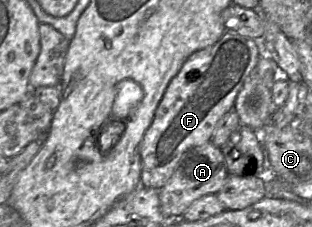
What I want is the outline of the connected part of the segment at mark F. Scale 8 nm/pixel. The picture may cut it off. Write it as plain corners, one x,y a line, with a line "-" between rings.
226,30
214,45
199,50
189,58
193,58
191,69
179,72
169,83
153,118
144,134
140,145
142,162
141,185
146,188
161,189
175,171
181,157
189,149
211,141
219,120
234,108
235,99
248,76
257,68
262,47
260,41
241,36

